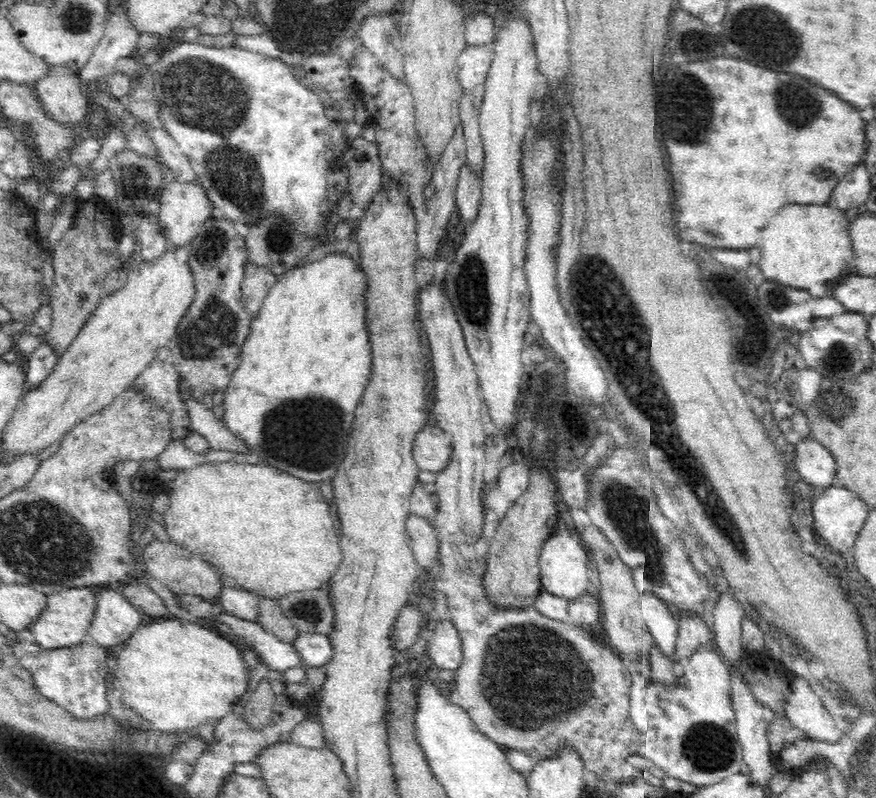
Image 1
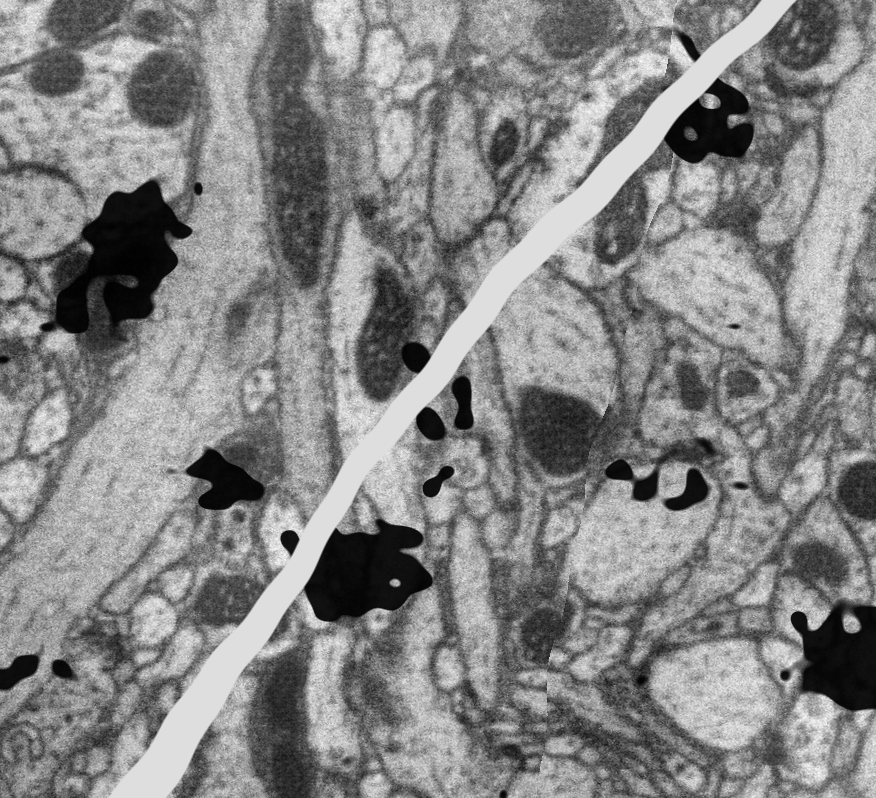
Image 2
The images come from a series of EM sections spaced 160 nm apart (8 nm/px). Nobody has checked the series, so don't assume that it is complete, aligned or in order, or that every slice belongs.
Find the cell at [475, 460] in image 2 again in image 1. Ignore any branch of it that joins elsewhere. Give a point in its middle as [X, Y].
[432, 450]

